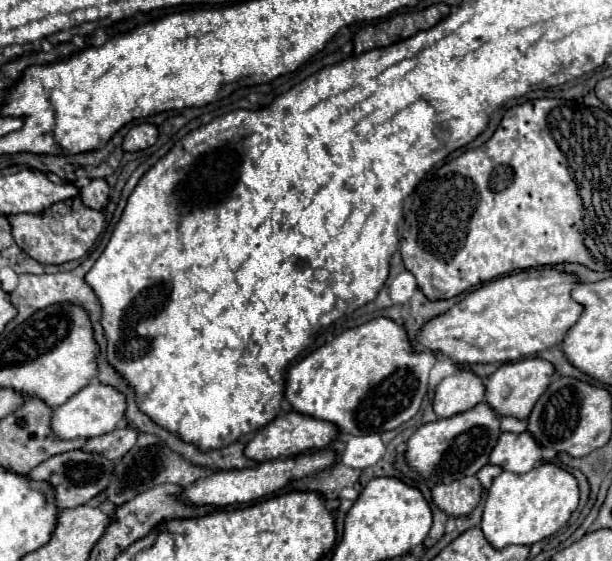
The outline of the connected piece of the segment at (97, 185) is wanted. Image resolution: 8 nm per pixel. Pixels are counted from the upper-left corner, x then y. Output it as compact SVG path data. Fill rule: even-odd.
M93 179L89 185L81 187L81 197L87 207L103 209L109 201L109 191L111 191L111 187L107 185L105 179Z

